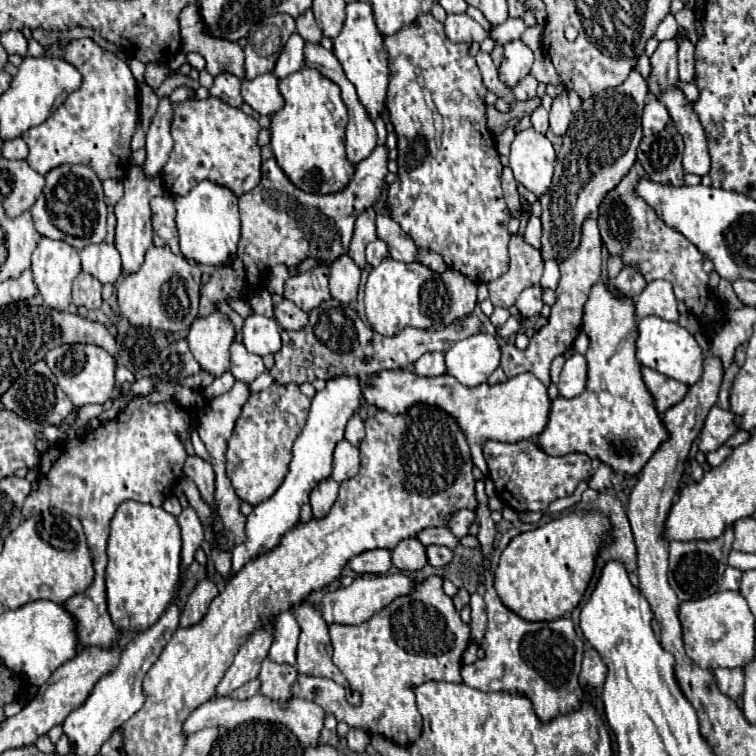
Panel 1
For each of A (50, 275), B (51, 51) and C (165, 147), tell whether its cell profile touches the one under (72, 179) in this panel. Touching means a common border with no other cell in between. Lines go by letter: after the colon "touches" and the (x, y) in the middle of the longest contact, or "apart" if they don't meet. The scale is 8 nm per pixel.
A: touches (61, 240)
B: touches (76, 163)
C: apart

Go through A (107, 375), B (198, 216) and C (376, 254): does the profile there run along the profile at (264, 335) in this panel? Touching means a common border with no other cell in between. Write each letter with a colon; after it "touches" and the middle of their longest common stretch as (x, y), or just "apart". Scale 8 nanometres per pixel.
A: apart
B: apart
C: apart

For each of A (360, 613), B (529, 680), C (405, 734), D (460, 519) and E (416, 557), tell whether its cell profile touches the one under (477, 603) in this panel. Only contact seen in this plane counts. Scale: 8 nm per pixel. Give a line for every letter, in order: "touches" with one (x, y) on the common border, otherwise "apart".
A: apart
B: touches (487, 619)
C: touches (470, 633)
D: apart
E: apart

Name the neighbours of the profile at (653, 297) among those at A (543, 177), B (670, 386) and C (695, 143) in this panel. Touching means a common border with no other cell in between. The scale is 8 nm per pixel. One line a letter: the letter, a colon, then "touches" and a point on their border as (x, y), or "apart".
A: apart
B: apart
C: apart

